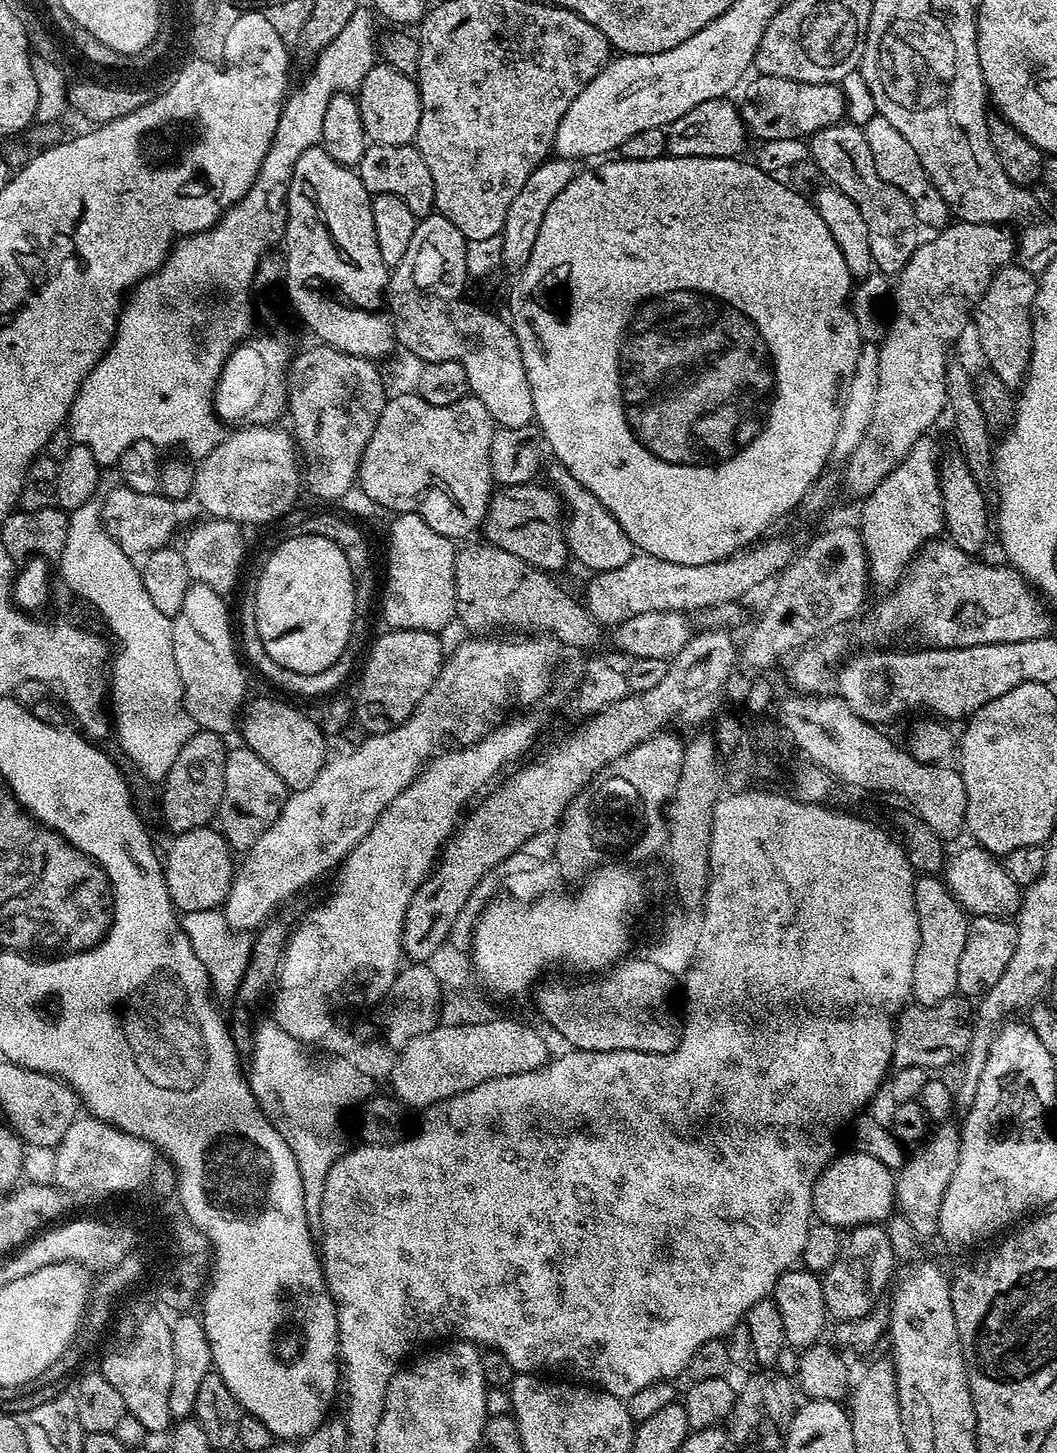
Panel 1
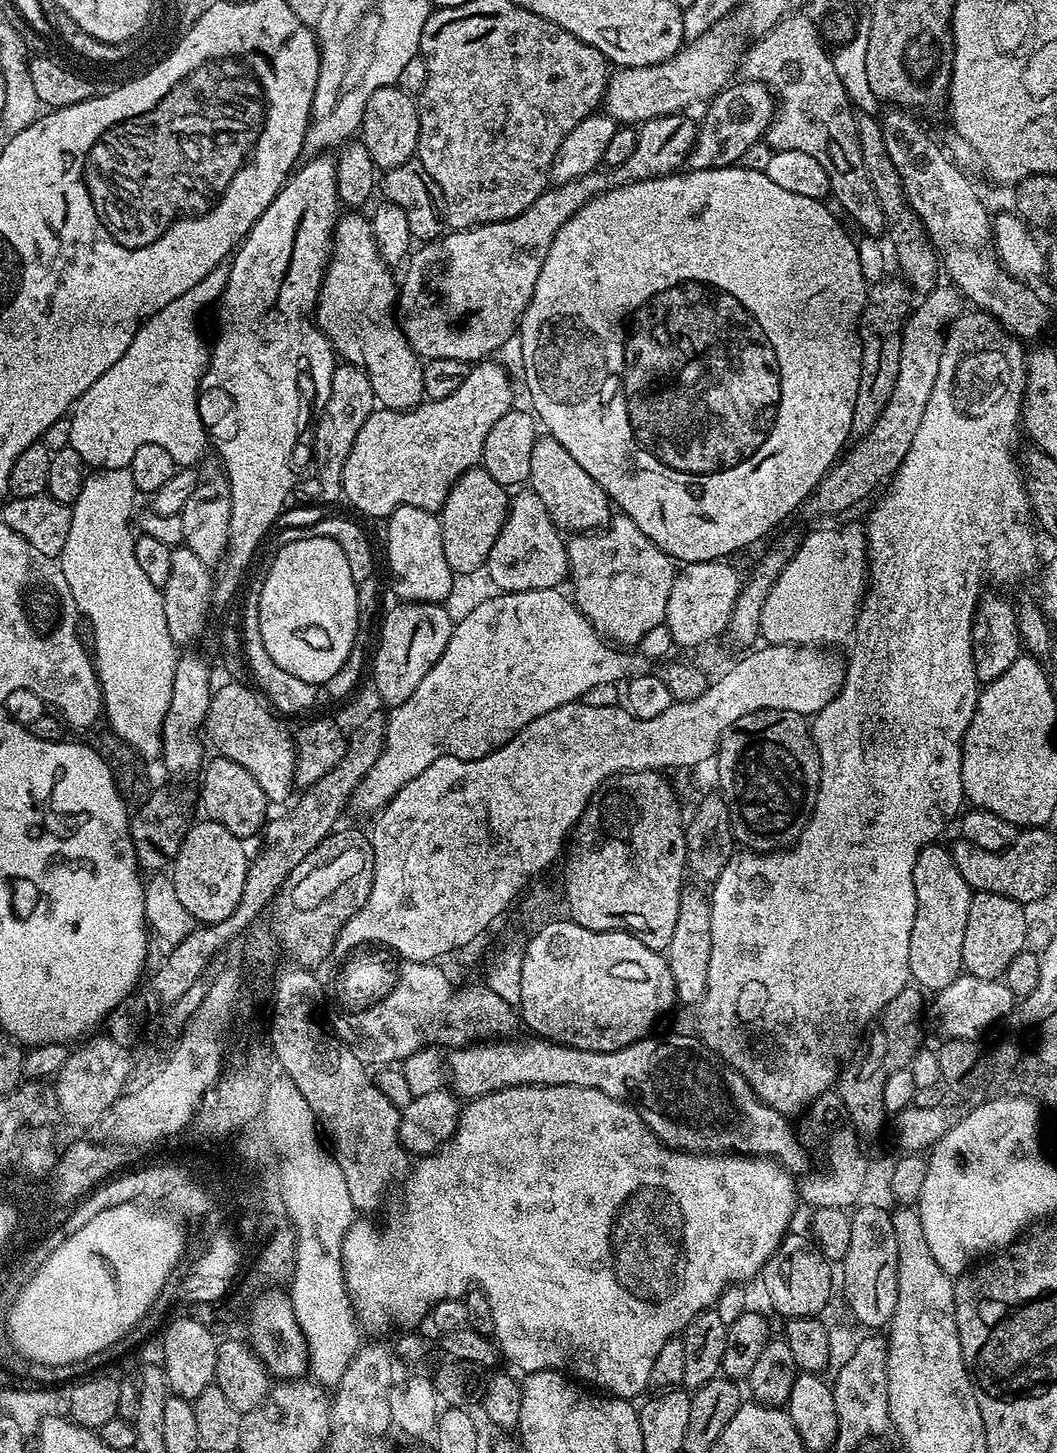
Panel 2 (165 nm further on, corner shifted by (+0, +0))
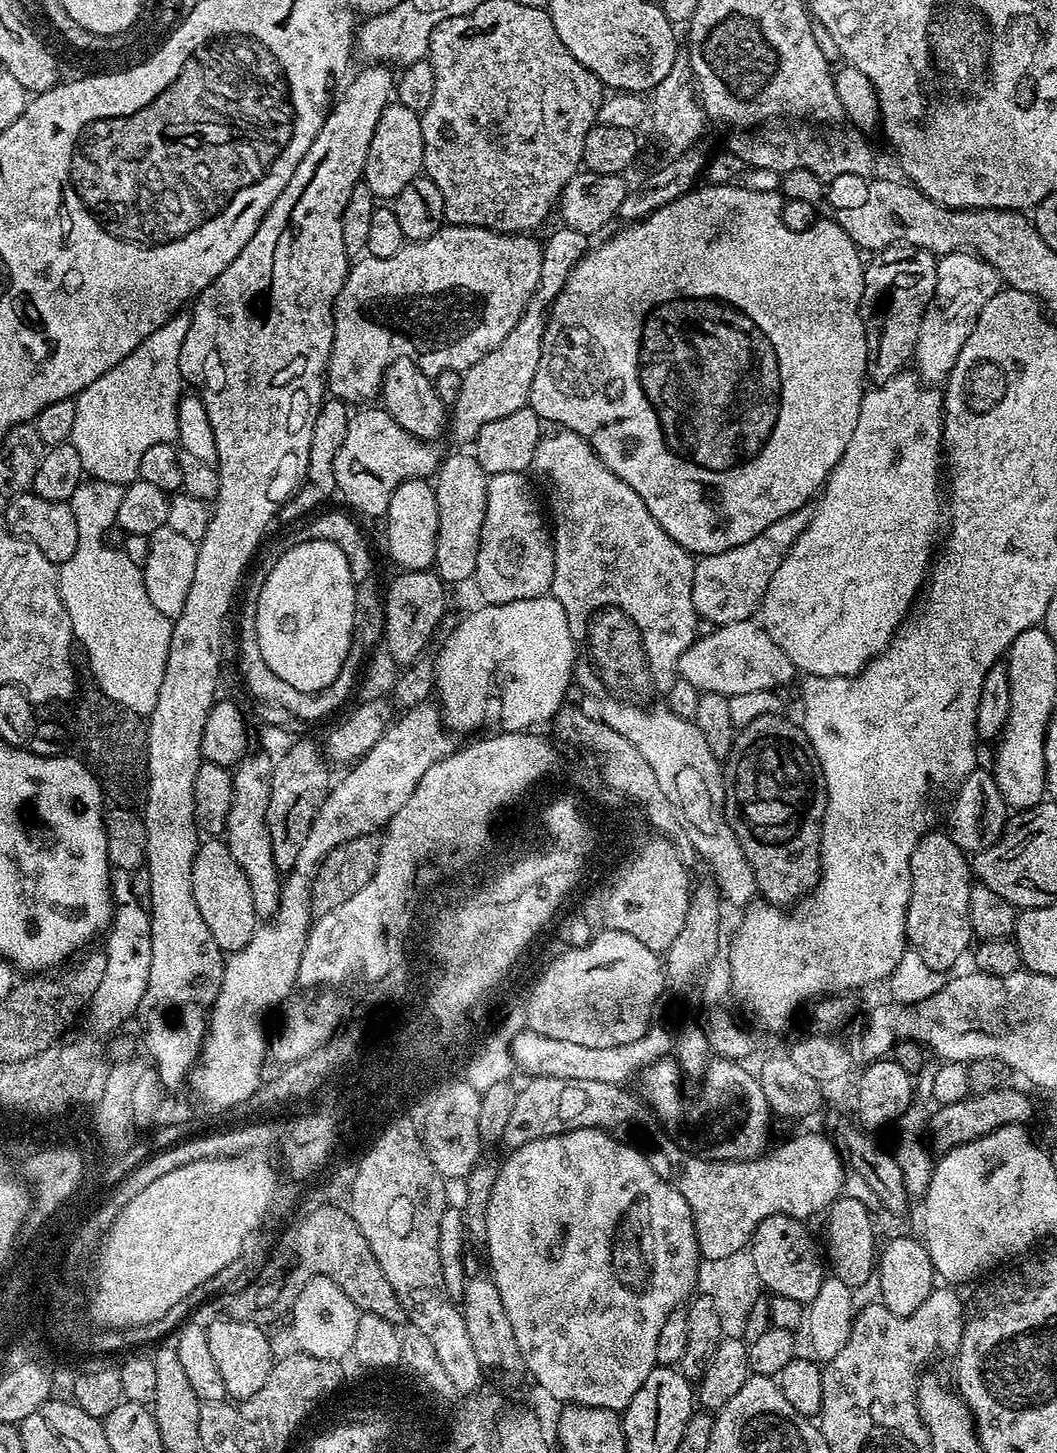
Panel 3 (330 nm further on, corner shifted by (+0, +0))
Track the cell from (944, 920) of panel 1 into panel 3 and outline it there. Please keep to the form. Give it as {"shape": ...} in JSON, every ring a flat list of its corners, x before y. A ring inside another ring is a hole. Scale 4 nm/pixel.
{"shape":[[933,830,927,832,918,842,918,846,914,846,914,854,910,854,910,902,908,903,908,913,906,914,906,940,909,945,918,953,922,954,922,958,926,958,926,962,931,968,936,968,939,972,947,973,948,968,952,968,964,956,964,951,971,949,974,944,974,933,972,931,972,923,970,922,970,890,974,883,973,871,970,867,969,857,962,851,956,843,948,836,947,831]]}

